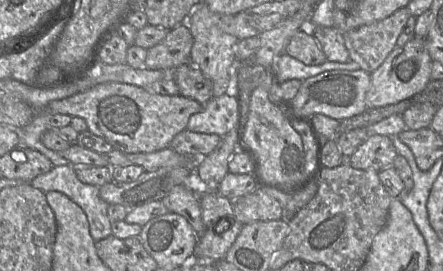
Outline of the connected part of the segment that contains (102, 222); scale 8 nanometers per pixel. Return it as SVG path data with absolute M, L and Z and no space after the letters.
M72 164L54 166L49 172L35 177L30 184L44 193L61 192L79 205L87 216L95 242L112 234L107 212L109 204L100 197L98 186L85 184L77 178Z

